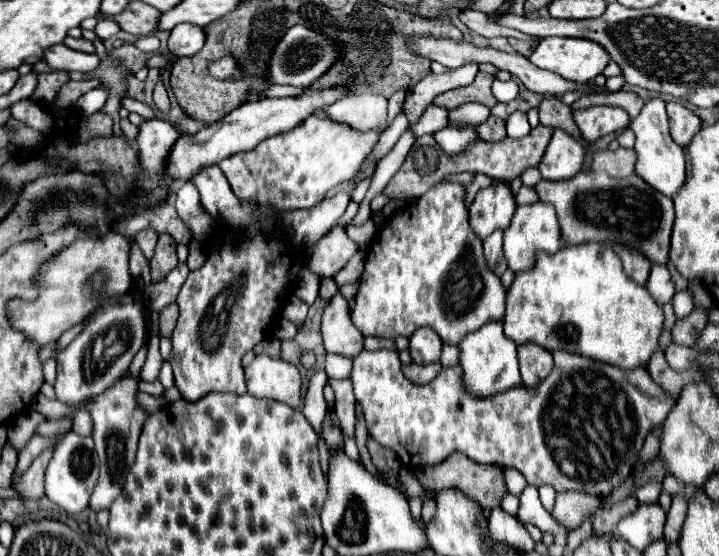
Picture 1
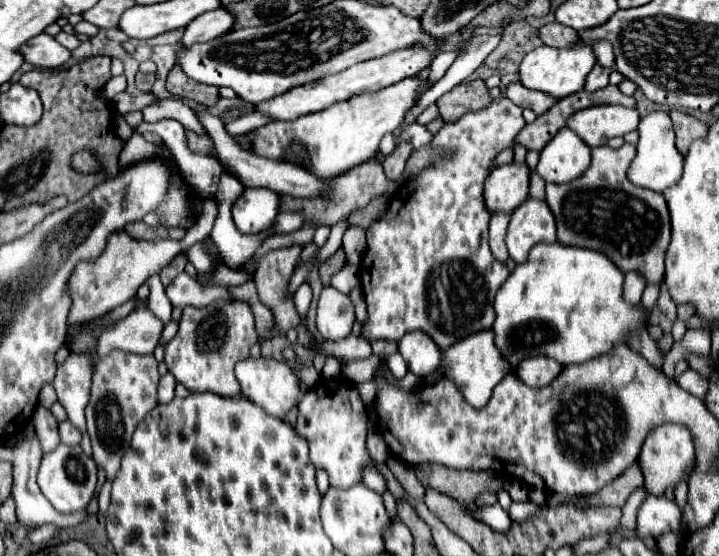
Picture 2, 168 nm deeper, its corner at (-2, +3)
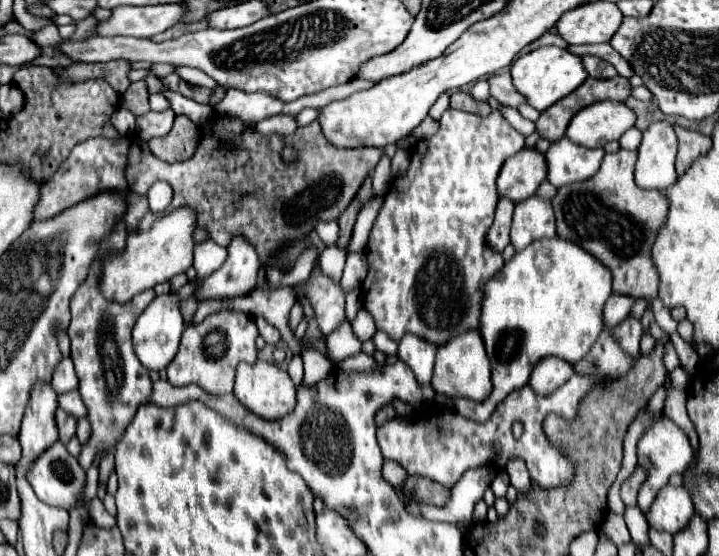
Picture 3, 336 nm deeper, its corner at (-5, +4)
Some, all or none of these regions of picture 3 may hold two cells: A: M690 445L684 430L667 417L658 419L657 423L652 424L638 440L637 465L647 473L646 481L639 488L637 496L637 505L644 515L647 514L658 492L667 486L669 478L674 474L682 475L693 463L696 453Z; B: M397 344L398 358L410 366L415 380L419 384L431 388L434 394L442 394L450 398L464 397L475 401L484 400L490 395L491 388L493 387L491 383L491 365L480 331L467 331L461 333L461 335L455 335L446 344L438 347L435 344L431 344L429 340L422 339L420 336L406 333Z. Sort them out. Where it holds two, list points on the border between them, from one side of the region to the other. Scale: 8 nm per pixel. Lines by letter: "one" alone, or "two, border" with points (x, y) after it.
A: one
B: two, border (437, 347), (433, 367), (430, 387)

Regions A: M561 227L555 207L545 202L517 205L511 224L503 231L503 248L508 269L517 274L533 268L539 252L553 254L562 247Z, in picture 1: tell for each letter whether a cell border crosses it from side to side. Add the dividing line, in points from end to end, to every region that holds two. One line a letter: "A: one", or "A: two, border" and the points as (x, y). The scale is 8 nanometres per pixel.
A: one

